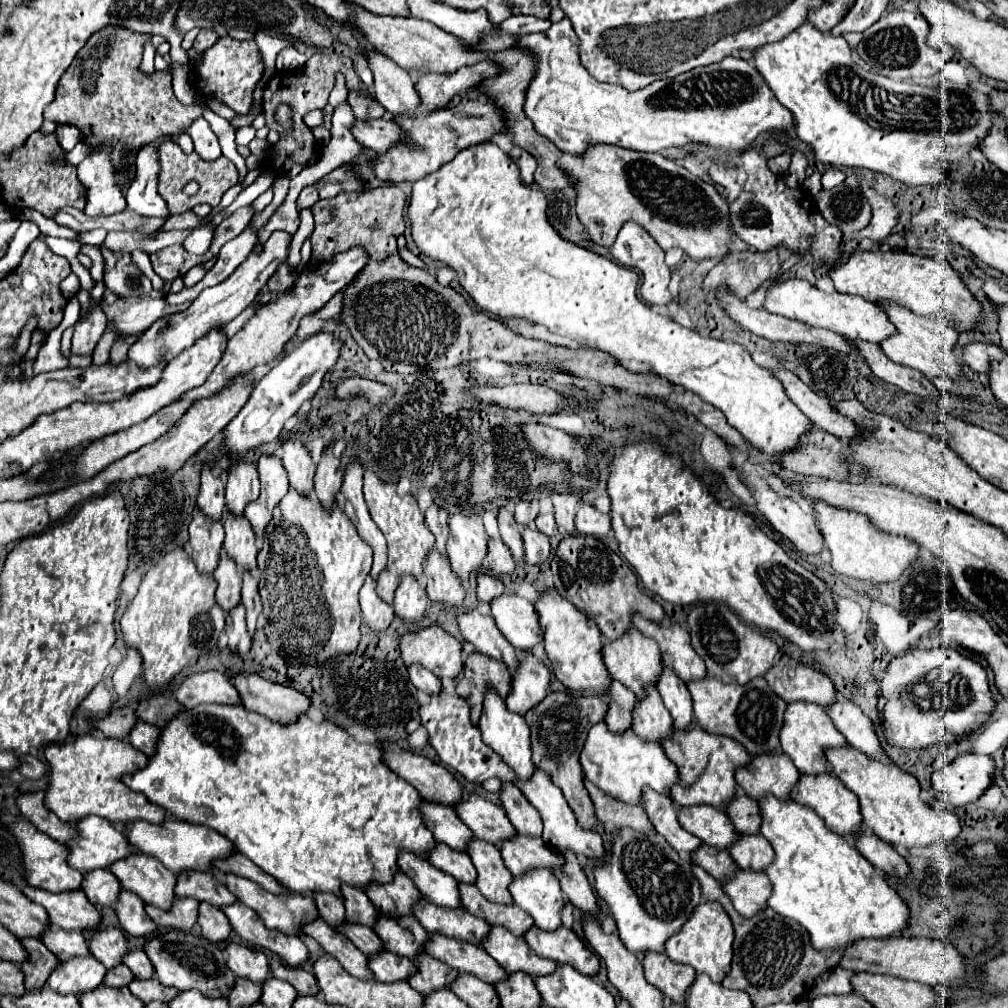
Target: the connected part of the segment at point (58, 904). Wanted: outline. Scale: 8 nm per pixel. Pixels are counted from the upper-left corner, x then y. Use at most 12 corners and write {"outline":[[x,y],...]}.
{"outline":[[24,887],[48,911],[52,927],[96,929],[100,909],[84,891],[50,893]]}

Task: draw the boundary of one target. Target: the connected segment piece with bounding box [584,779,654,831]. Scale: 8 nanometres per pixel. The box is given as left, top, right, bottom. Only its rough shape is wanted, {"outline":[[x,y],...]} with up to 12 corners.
{"outline":[[584,779],[596,817],[610,829],[654,831],[640,805],[622,805]]}

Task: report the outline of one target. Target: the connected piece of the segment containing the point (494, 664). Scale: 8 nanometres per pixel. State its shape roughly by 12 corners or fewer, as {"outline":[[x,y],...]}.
{"outline":[[474,653],[456,695],[478,725],[488,687],[506,699],[512,675],[504,663]]}

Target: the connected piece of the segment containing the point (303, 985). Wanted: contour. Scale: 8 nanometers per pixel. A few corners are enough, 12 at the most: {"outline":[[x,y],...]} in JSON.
{"outline":[[270,959],[274,977],[288,981],[298,995],[320,993],[316,977]]}

